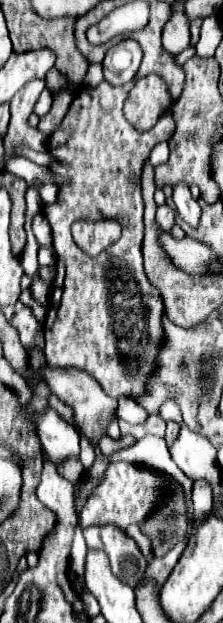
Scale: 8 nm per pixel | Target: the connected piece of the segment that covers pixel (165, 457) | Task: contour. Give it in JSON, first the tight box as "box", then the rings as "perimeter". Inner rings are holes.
{"box":[107,437,193,525],"perimeter":[[[143,437],[143,439],[139,439],[133,447],[125,447],[125,449],[121,449],[121,451],[109,455],[107,459],[109,459],[111,463],[113,463],[113,461],[127,461],[127,463],[137,463],[137,465],[159,467],[159,469],[167,471],[169,475],[177,477],[185,491],[189,522],[191,525],[193,524],[193,505],[191,501],[193,481],[186,477],[179,467],[173,463],[171,453],[169,453],[163,437]]]}

